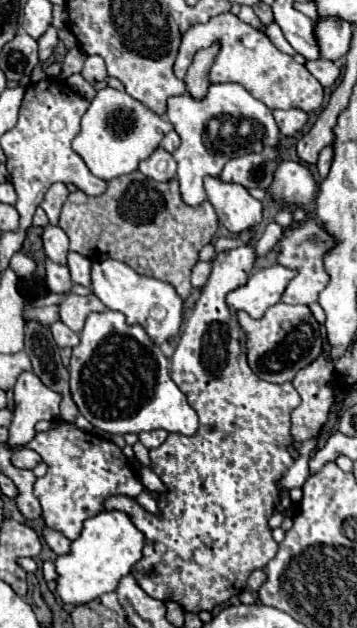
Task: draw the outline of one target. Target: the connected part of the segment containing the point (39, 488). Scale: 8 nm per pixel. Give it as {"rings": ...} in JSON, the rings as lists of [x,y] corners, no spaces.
{"rings":[[[58,422],[54,430],[38,432],[26,448],[36,450],[48,464],[46,476],[34,484],[34,494],[42,504],[42,518],[46,526],[62,532],[70,540],[80,534],[84,520],[100,514],[106,498],[116,494],[136,498],[144,490],[134,466],[114,442],[82,432],[74,424]]]}

